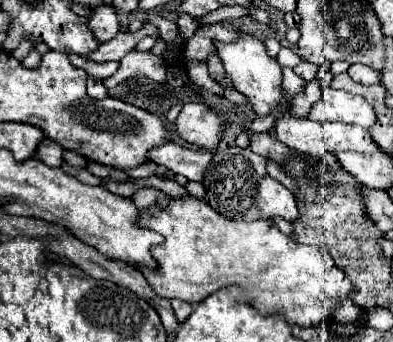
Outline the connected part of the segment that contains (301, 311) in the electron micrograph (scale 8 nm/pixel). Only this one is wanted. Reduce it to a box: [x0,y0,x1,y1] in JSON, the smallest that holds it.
[139,196,355,326]

